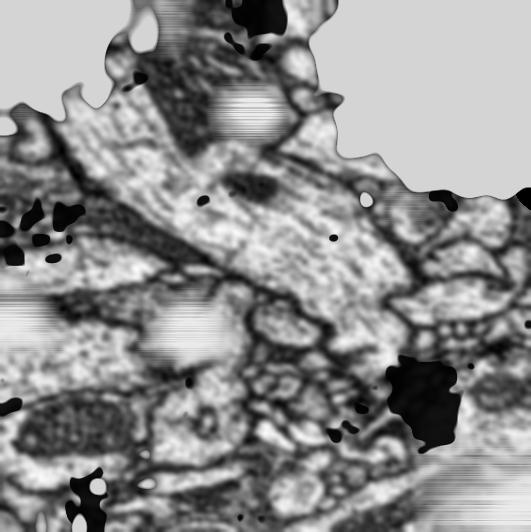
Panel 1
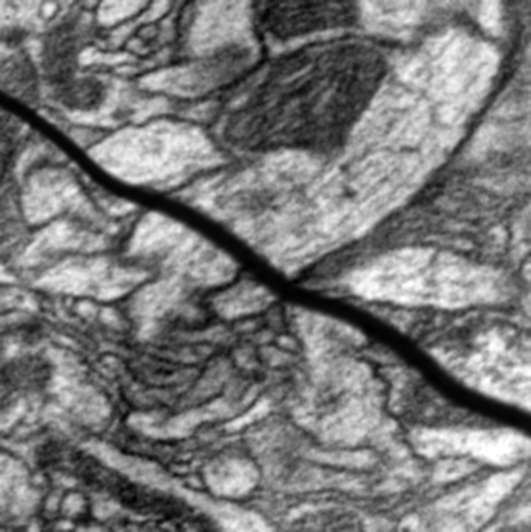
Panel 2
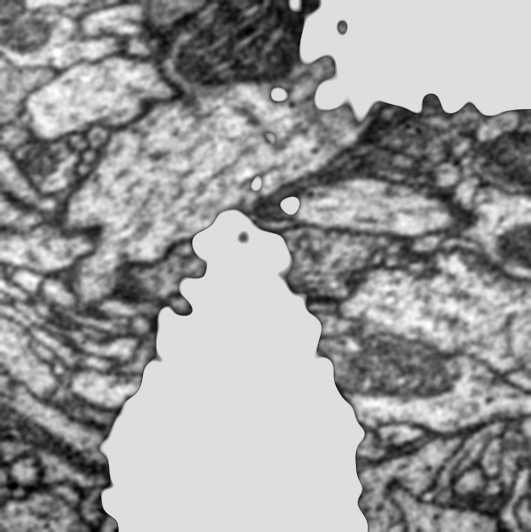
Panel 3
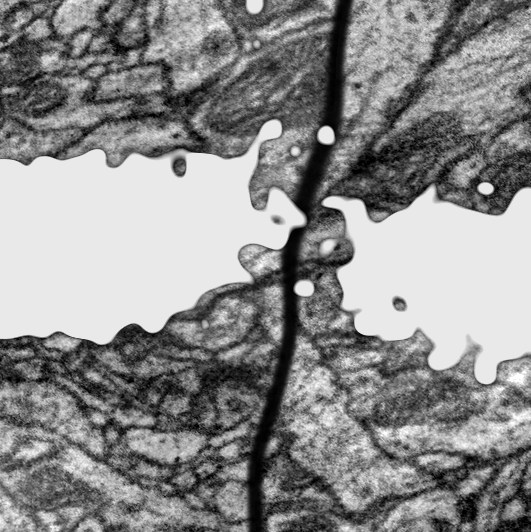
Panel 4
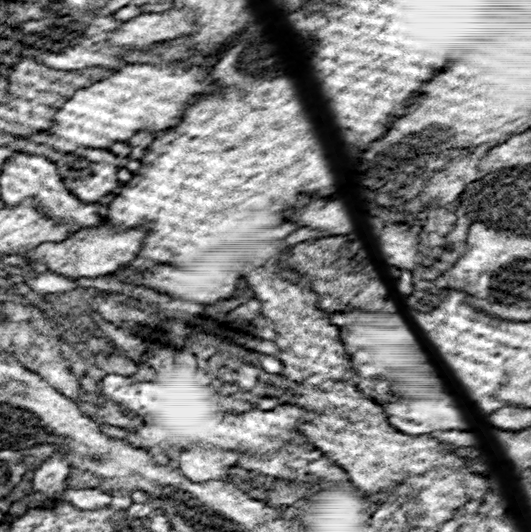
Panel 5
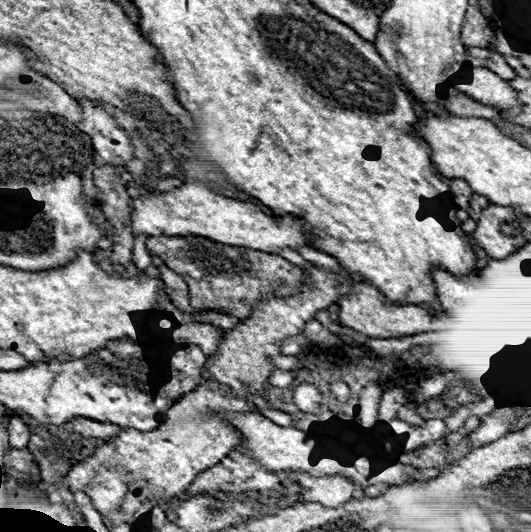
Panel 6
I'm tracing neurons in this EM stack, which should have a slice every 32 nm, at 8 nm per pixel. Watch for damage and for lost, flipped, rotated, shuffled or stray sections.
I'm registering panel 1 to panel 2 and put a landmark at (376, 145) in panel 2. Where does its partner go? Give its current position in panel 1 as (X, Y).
(143, 141)

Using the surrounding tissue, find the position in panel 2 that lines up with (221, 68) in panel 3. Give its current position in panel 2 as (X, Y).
(269, 134)

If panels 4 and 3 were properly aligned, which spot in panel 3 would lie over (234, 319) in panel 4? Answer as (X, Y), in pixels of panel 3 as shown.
(186, 267)

